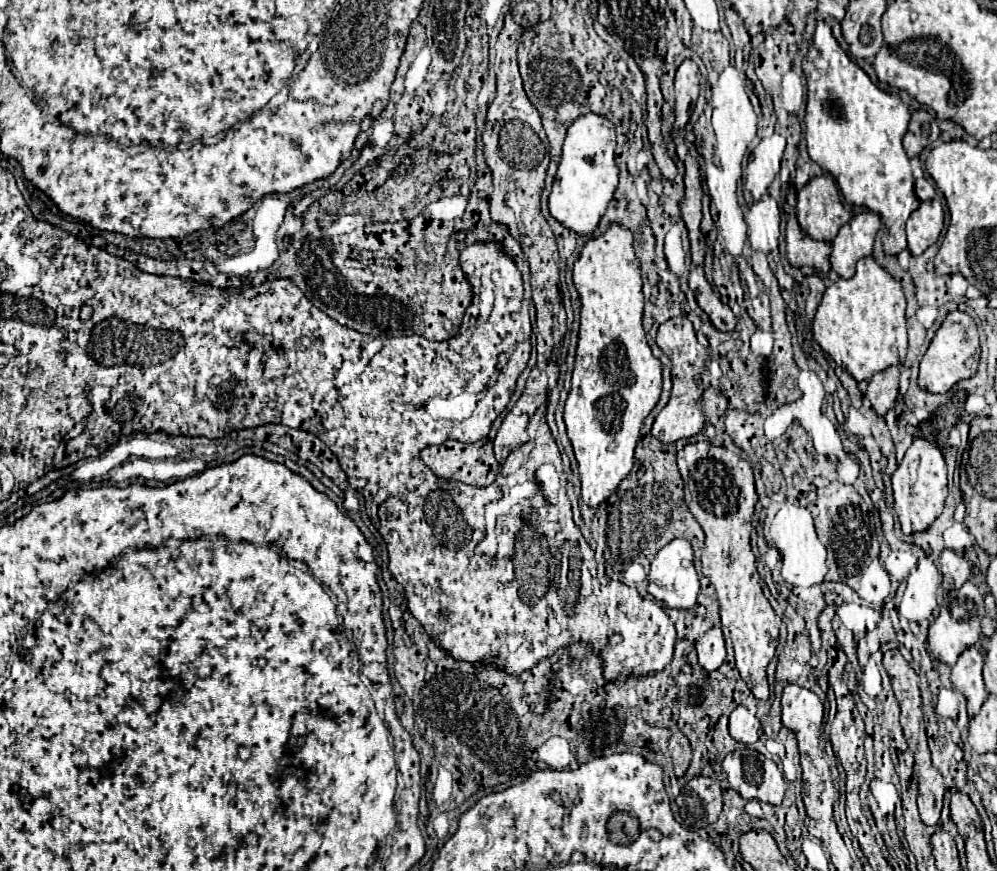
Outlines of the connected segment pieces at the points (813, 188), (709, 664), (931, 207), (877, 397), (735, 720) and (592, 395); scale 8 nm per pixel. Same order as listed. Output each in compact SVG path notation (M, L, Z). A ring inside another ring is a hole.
M831 176L813 178L797 194L799 226L813 240L831 242L851 218L853 212L845 210L839 188Z
M719 626L711 628L709 632L705 632L699 640L697 640L697 654L699 654L699 664L705 670L717 670L727 652L725 652L725 640L723 640L723 632Z
M939 198L921 202L919 208L911 212L905 226L909 252L913 256L919 256L931 244L935 244L943 230L943 222L945 222L945 214L943 214L943 204Z
M891 366L885 372L879 372L873 376L867 388L867 398L877 412L877 416L885 416L887 410L895 404L897 392L899 392L899 366Z
M737 706L729 716L729 732L739 744L753 744L761 736L761 724L745 706Z
M611 224L605 234L589 240L575 262L573 282L581 296L581 330L571 392L565 402L565 424L579 464L581 498L587 506L595 508L617 490L619 482L633 468L633 452L639 442L639 430L661 396L661 362L653 356L641 326L643 282L639 260L633 250L631 230Z

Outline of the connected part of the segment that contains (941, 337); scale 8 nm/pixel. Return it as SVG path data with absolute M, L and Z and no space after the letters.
M951 312L941 328L937 330L935 338L931 340L921 366L919 366L919 386L927 392L937 392L937 394L945 394L947 390L951 390L959 380L971 378L977 372L979 366L979 356L981 356L981 348L979 348L979 332L977 332L977 324L973 322L973 318L965 312Z

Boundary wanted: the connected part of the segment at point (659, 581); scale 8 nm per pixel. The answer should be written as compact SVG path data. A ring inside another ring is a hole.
M675 538L657 552L657 556L651 562L647 592L663 604L669 604L669 608L689 610L695 606L695 598L699 594L699 580L693 566L693 550L685 538Z

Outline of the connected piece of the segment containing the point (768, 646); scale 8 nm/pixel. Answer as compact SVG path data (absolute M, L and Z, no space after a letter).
M709 442L685 444L685 448L677 452L677 464L685 482L685 504L705 532L705 548L701 556L703 574L715 586L721 624L731 632L737 668L753 696L767 700L769 684L765 670L775 656L781 618L763 596L755 556L749 546L749 534L753 528L751 516L757 502L751 464L735 452L723 446L711 446Z

